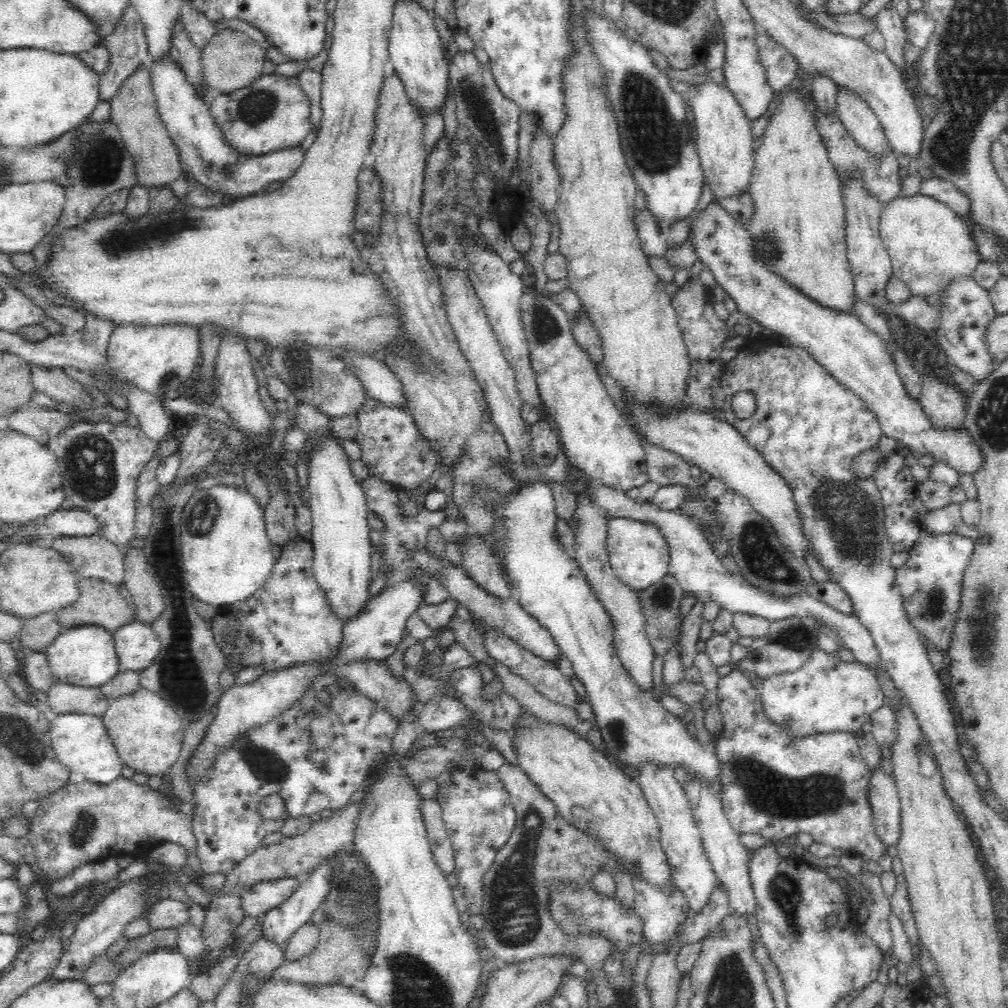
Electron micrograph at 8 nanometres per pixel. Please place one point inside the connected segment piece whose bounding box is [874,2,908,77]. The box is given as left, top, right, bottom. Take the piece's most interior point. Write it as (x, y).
(890, 24)

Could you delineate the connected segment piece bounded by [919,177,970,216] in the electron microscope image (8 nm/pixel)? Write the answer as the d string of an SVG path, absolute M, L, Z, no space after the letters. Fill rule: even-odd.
M933 177L923 180L919 193L930 195L930 197L937 198L940 202L945 202L960 216L969 214L970 203L968 202L968 197L956 185L952 185L952 181L948 181L948 179Z

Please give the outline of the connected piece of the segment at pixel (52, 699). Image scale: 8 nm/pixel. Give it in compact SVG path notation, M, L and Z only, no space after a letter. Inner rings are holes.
M52 682L46 691L48 709L58 714L92 714L102 718L110 700L106 698L99 687L85 687Z

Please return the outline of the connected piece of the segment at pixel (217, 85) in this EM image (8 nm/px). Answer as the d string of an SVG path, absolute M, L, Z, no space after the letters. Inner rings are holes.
M220 29L204 48L201 48L201 69L203 80L215 93L226 94L233 90L250 86L263 75L262 66L266 62L265 50L249 35L238 30Z

